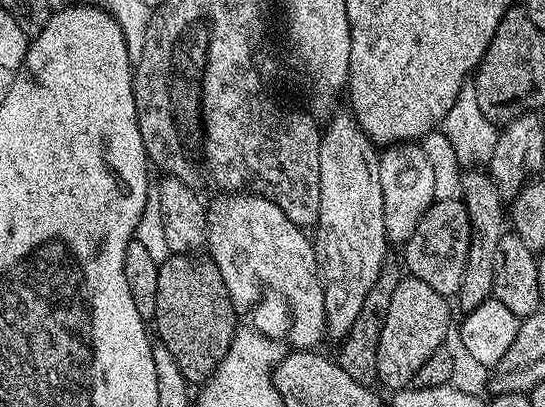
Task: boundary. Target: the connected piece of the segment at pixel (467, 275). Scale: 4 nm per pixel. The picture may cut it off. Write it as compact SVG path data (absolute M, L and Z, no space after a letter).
M470 167L461 174L460 200L467 208L470 220L470 242L467 262L464 263L464 275L461 276L456 294L456 305L458 301L462 311L469 311L480 307L480 303L491 300L494 296L494 267L500 239L508 229L508 213L504 208L502 192L490 178L489 172L482 167Z

